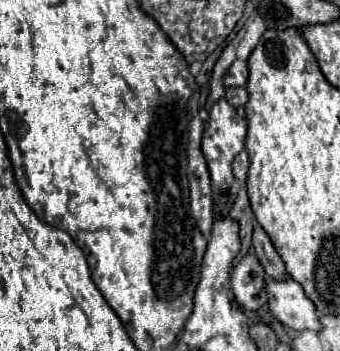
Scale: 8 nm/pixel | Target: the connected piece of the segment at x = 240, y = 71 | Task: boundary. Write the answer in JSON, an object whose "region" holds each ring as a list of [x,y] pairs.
{"region":[[[236,60],[224,76],[224,86],[246,86],[248,82],[248,64],[246,60]]]}

